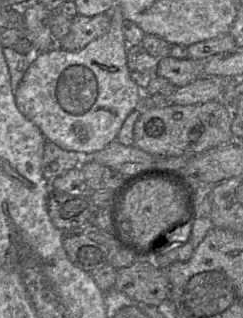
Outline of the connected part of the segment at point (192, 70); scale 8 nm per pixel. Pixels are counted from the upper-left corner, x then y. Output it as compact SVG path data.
M167 56L159 59L157 76L169 80L179 88L203 76L203 67L204 60L176 59Z

